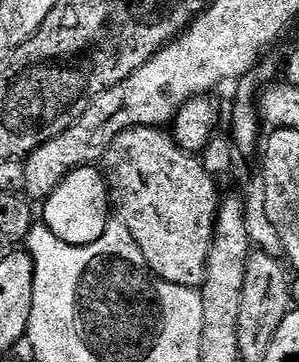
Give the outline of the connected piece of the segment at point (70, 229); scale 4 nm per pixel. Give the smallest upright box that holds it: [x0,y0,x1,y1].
[43,165,111,246]

